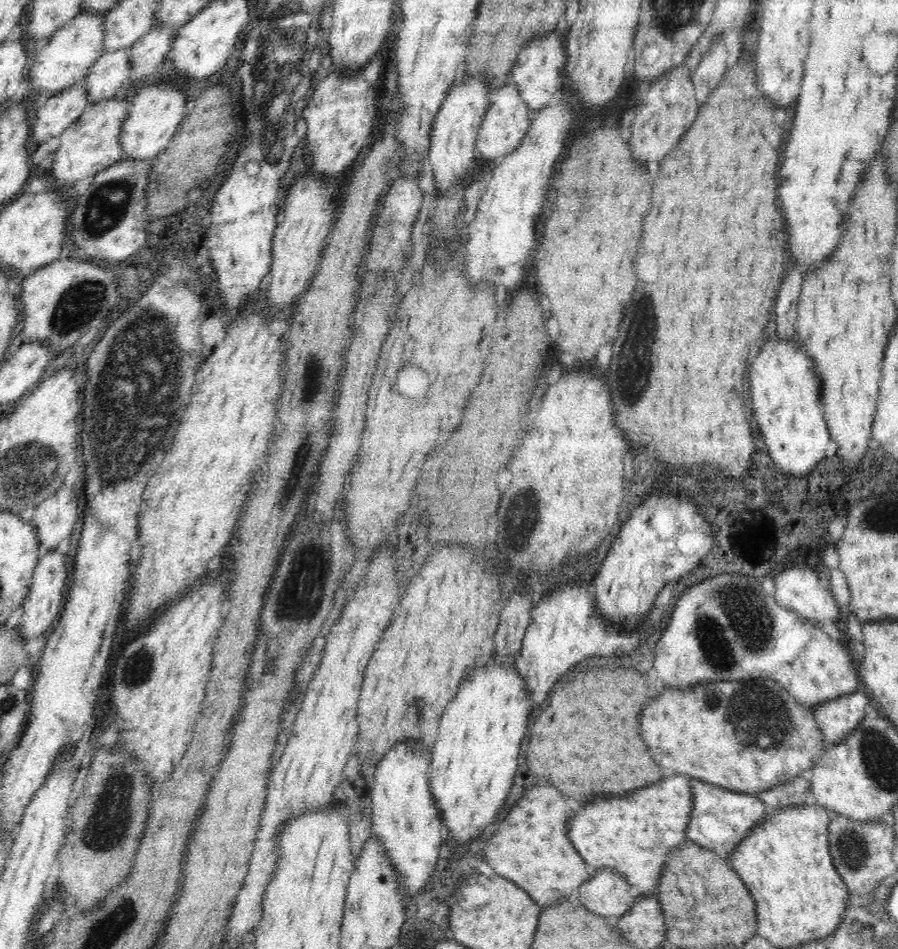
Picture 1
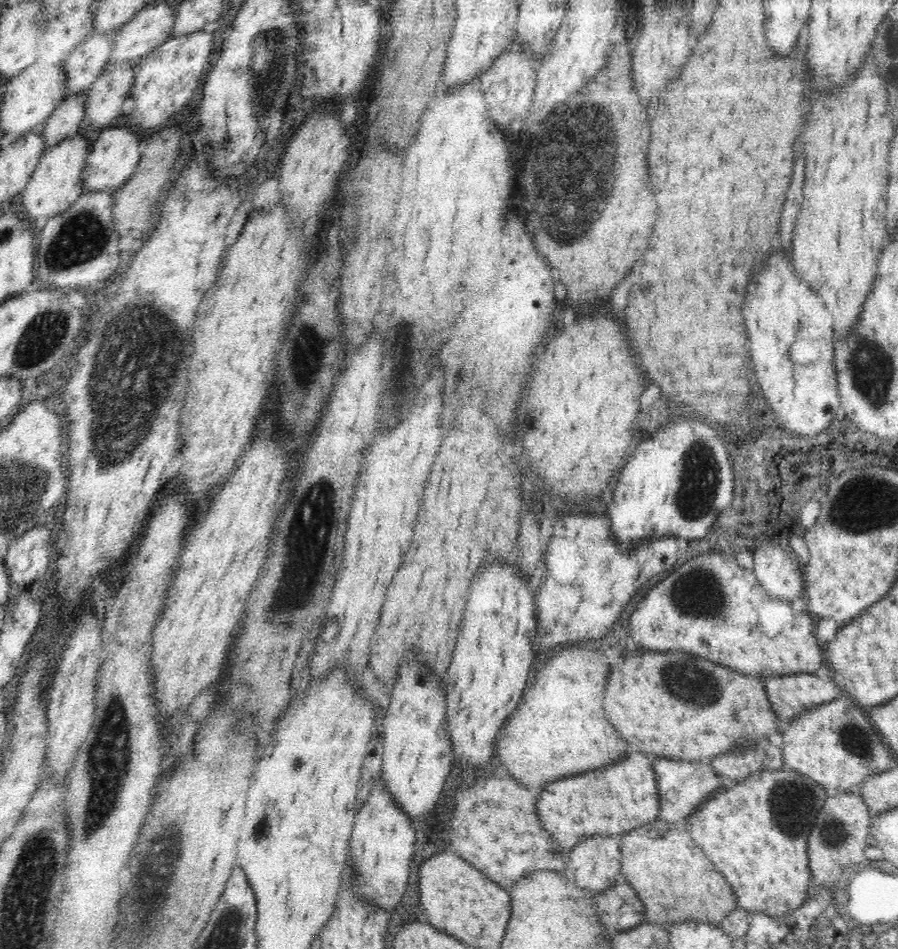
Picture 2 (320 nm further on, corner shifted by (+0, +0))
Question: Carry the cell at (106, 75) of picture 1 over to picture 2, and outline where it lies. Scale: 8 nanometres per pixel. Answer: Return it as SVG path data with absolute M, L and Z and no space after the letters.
M85 92L63 98L50 118L38 129L46 149L56 146L62 140L77 136L85 113L86 97Z

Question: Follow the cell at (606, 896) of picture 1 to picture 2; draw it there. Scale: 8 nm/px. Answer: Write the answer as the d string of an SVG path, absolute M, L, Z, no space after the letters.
M614 836L584 838L570 850L569 858L564 874L589 895L610 888L620 876L620 842Z

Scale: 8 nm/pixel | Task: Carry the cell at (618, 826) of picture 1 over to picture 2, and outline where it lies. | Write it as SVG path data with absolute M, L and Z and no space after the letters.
M632 752L620 762L546 784L538 796L537 810L544 828L566 850L595 834L620 836L660 818L656 775L644 754Z

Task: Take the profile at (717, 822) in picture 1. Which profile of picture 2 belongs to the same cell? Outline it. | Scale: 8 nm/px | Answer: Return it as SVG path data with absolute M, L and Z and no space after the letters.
M656 757L656 760L652 762L652 768L656 775L659 792L659 817L670 824L680 823L684 826L688 815L691 815L691 812L698 808L702 801L714 796L718 790L726 788L724 784L722 785L721 776L713 770L709 762L704 760L690 762Z

